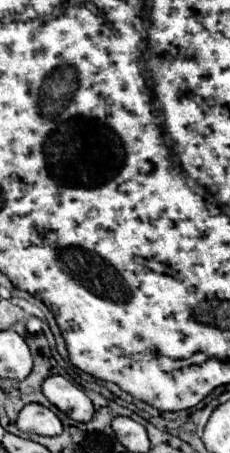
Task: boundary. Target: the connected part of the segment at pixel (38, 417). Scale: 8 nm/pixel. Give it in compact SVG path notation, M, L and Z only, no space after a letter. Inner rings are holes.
M28 403L18 413L16 427L24 433L36 433L36 435L60 435L62 423L60 419L44 405Z

